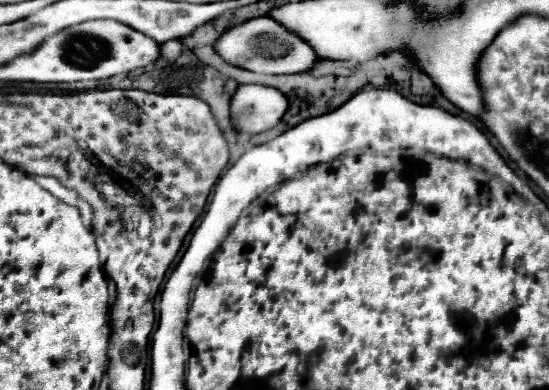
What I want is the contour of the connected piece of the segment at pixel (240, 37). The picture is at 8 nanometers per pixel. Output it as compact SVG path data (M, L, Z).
M270 16L252 18L228 28L218 38L218 44L214 44L214 50L228 64L234 64L250 72L262 72L262 74L298 74L310 70L318 60L316 52L302 38L286 30L282 24L274 22Z

